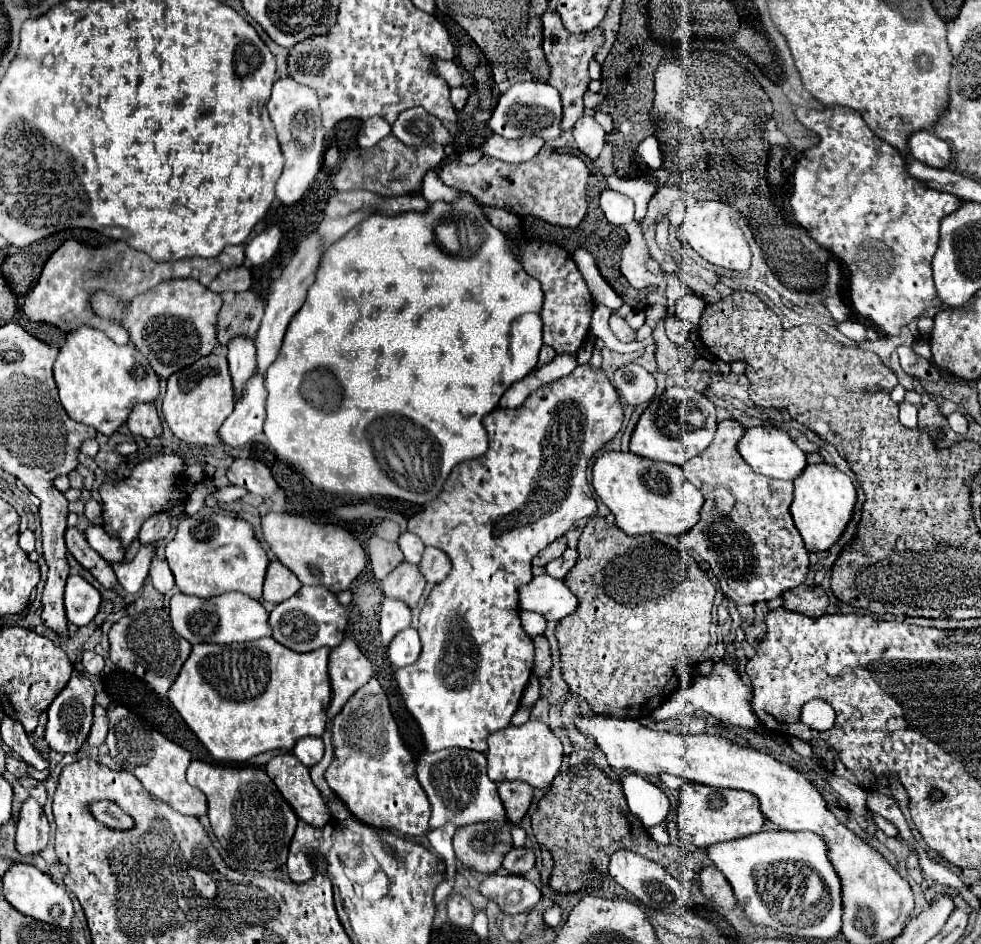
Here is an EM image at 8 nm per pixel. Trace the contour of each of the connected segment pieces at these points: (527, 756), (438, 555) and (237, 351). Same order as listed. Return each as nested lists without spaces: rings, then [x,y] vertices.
[[[529,720],[521,726],[507,726],[491,738],[487,738],[487,772],[493,782],[503,780],[521,780],[533,788],[549,788],[553,778],[559,774],[563,760],[563,746],[559,738],[551,732],[551,728],[543,722]]]
[[[425,548],[419,568],[427,582],[437,584],[443,578],[447,578],[447,574],[451,572],[451,562],[449,562],[447,554],[441,552],[439,548]]]
[[[235,336],[231,342],[227,342],[227,360],[229,360],[229,372],[233,378],[235,398],[239,398],[245,382],[255,372],[255,338],[253,336]]]

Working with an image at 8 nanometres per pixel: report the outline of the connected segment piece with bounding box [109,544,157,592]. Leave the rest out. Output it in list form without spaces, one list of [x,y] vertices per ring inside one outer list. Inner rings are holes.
[[[143,544],[143,548],[139,548],[137,556],[133,558],[133,562],[121,562],[121,564],[109,562],[109,566],[117,574],[119,584],[127,592],[137,592],[143,586],[143,582],[149,574],[149,566],[151,566],[151,560],[153,560],[155,552],[157,552],[155,544]]]

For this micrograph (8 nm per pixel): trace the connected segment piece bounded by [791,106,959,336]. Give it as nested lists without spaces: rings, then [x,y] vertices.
[[[843,106],[825,108],[821,112],[795,108],[795,116],[805,128],[819,134],[819,144],[805,150],[795,166],[791,196],[793,216],[819,246],[833,252],[845,266],[853,308],[881,332],[899,336],[901,328],[927,308],[943,306],[931,282],[931,258],[939,244],[941,220],[959,208],[959,198],[947,192],[931,192],[931,188],[911,178],[905,170],[903,154],[873,134],[855,110]]]

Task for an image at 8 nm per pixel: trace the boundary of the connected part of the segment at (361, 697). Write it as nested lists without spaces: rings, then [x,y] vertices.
[[[371,678],[331,720],[333,760],[325,772],[329,788],[347,806],[353,818],[375,830],[393,830],[407,836],[427,834],[431,806],[415,778],[415,758],[405,746],[391,714],[385,690]]]

